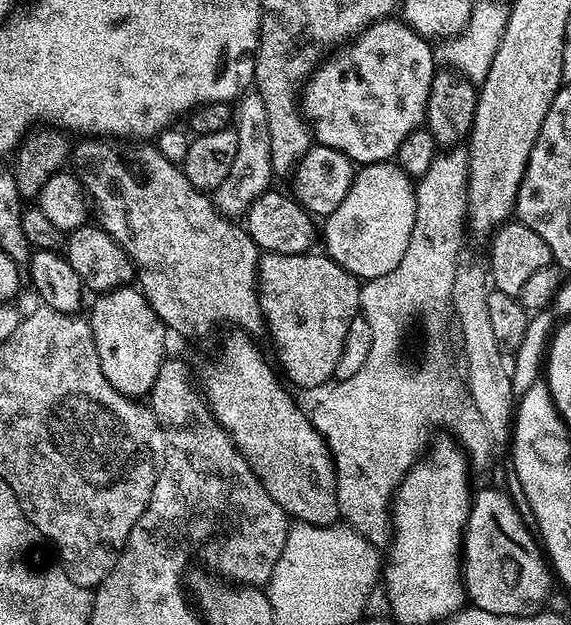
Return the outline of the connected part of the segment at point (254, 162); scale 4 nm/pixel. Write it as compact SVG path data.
M249 90L239 97L238 107L234 112L234 127L238 138L238 154L234 154L234 162L230 166L230 174L222 181L214 193L214 203L223 216L240 218L247 213L248 207L264 192L273 187L272 159L270 158L270 130L266 118L266 102L259 91Z

